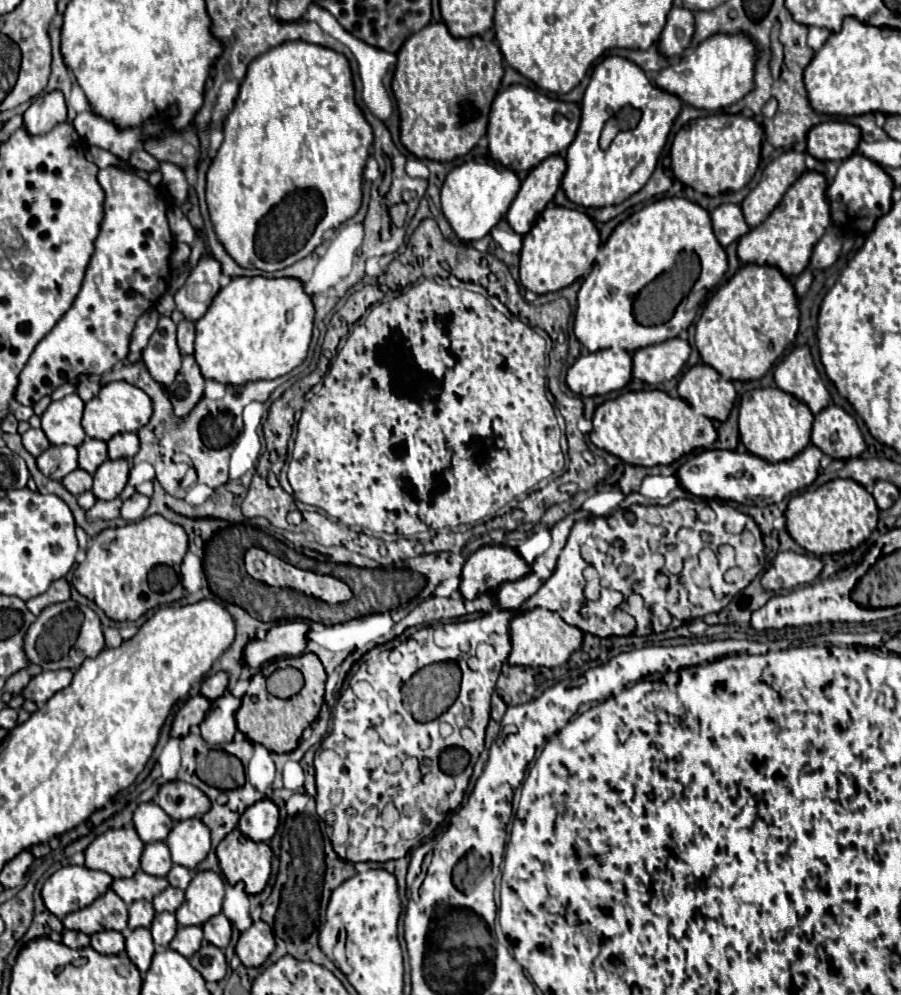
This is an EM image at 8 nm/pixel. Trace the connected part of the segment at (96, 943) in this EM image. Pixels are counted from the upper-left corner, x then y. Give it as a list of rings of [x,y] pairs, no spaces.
[[[104,930],[92,934],[92,948],[100,954],[120,954],[124,952],[124,934],[116,930]]]

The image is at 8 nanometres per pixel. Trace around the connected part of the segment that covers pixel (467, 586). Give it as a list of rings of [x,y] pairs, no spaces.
[[[482,546],[478,548],[462,568],[460,592],[472,600],[488,590],[498,588],[502,582],[520,580],[530,574],[532,566],[518,556],[510,546]]]

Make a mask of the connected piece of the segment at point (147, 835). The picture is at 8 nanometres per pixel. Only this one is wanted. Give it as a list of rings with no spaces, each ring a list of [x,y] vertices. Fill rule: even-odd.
[[[144,802],[134,810],[134,828],[144,844],[164,842],[172,826],[174,820],[154,802]]]

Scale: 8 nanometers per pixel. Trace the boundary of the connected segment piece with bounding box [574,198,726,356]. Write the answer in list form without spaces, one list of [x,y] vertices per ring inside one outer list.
[[[686,198],[656,200],[628,216],[614,228],[608,242],[600,248],[594,268],[586,276],[578,292],[574,334],[588,354],[596,352],[598,348],[602,350],[620,346],[632,356],[638,348],[678,336],[692,322],[694,312],[690,312],[690,316],[676,318],[676,322],[672,324],[660,324],[658,328],[642,328],[642,324],[636,322],[632,308],[636,294],[642,290],[642,284],[654,280],[658,272],[672,268],[674,256],[678,256],[678,252],[682,250],[698,252],[700,258],[701,272],[694,284],[694,292],[712,290],[726,272],[726,252],[712,232],[708,212]]]

